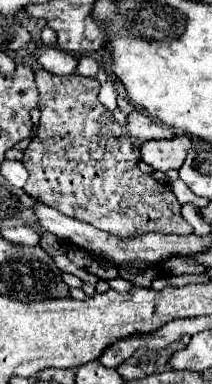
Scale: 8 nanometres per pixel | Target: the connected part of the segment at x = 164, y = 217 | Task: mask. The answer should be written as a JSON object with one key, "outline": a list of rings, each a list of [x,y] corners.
{"outline":[[[36,70],[36,84],[40,90],[42,116],[38,124],[38,134],[30,142],[30,146],[24,150],[24,158],[22,158],[22,164],[30,172],[30,178],[24,190],[28,190],[32,198],[60,210],[66,216],[78,218],[82,222],[88,222],[100,230],[112,232],[122,238],[148,234],[148,232],[180,234],[180,236],[188,236],[192,232],[192,226],[180,214],[180,204],[172,188],[168,184],[160,184],[152,180],[148,174],[144,174],[138,168],[140,144],[152,138],[172,138],[174,136],[172,128],[164,126],[162,122],[154,118],[150,120],[144,112],[128,114],[126,126],[118,124],[112,118],[112,112],[108,112],[98,102],[100,84],[96,82],[96,78],[84,78],[78,74],[56,76],[44,70]]]}

